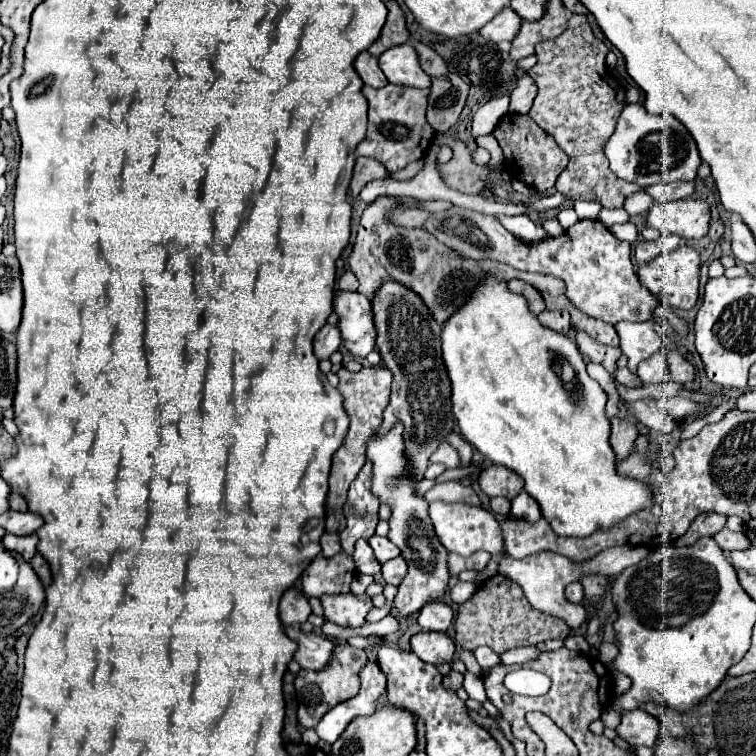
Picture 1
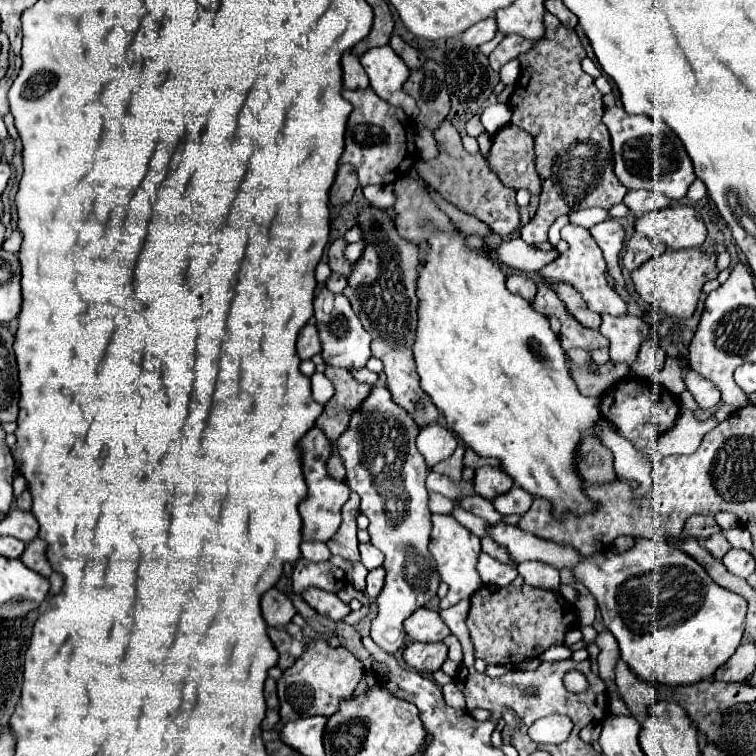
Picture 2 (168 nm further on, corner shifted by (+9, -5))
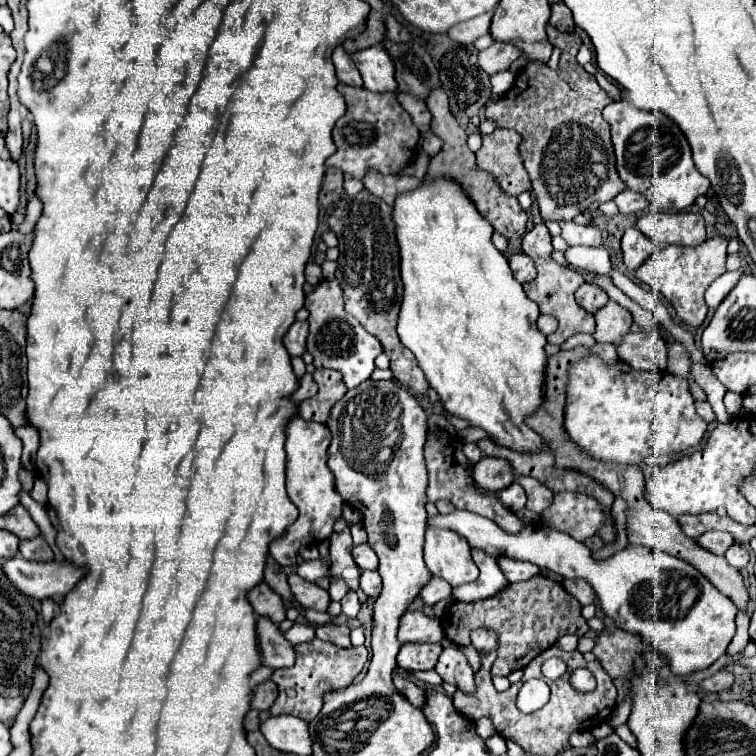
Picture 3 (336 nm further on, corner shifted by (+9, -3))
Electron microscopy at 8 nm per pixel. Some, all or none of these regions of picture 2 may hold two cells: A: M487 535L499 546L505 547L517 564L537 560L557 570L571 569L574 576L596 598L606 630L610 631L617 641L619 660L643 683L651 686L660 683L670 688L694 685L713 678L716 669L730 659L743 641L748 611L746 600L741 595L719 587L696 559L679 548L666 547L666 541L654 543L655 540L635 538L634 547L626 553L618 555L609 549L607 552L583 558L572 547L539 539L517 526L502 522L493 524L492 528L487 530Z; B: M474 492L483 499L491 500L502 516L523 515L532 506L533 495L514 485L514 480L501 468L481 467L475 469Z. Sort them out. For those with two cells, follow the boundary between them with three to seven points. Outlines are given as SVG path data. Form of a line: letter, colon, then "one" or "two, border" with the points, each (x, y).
A: one
B: two, border (514, 485), (510, 490), (495, 496), (491, 500)

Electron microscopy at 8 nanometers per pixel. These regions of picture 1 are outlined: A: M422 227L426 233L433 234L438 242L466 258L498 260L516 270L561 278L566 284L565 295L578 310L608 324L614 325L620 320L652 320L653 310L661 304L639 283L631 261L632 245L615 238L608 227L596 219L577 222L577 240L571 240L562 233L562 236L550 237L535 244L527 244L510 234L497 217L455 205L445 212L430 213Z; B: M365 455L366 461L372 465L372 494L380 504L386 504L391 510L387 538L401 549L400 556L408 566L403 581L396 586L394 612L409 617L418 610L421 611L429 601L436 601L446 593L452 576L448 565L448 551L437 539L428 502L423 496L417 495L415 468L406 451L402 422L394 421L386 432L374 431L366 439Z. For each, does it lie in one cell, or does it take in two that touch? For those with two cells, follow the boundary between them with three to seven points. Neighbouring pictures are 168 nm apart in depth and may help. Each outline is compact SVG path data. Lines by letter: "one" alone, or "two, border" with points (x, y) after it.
A: one
B: one

